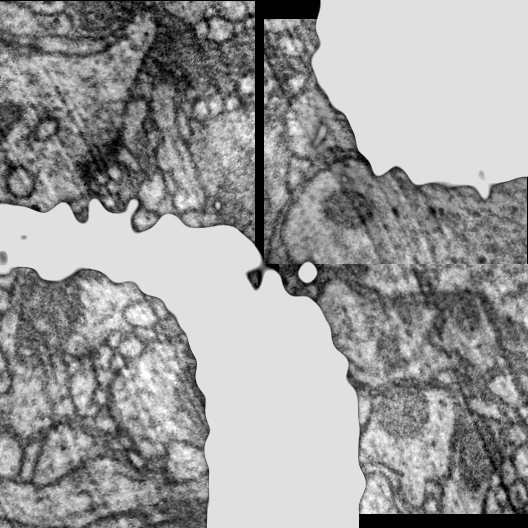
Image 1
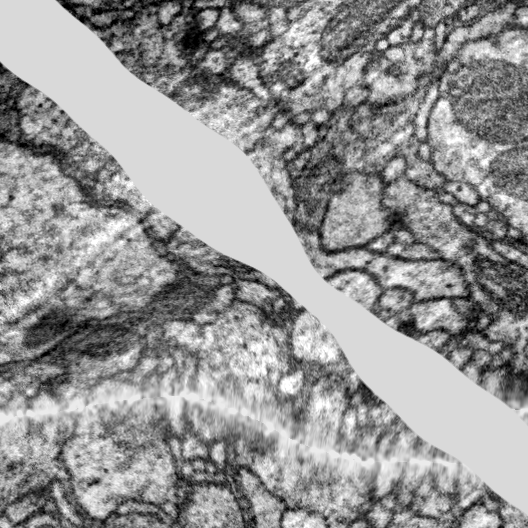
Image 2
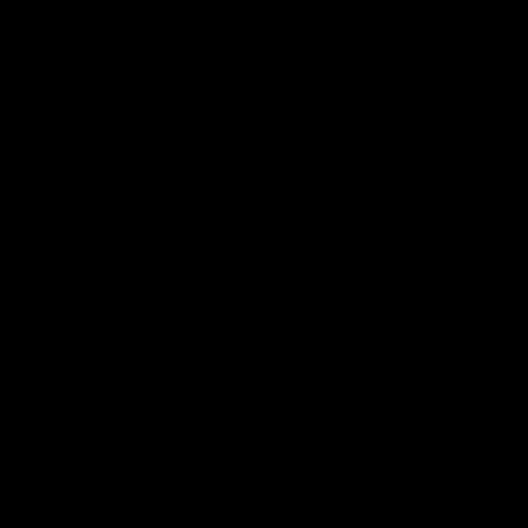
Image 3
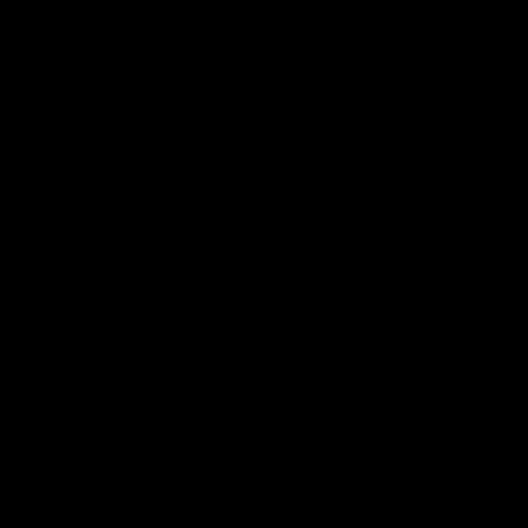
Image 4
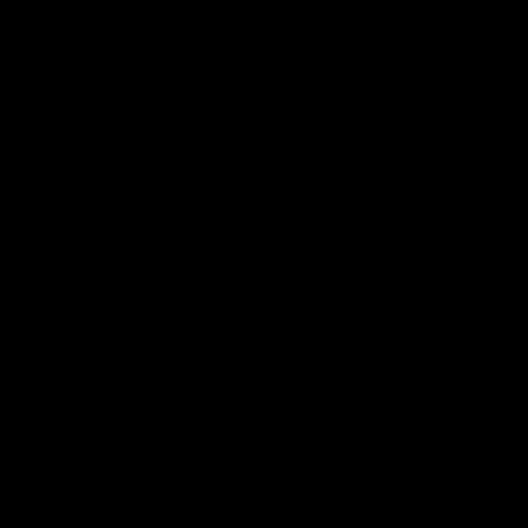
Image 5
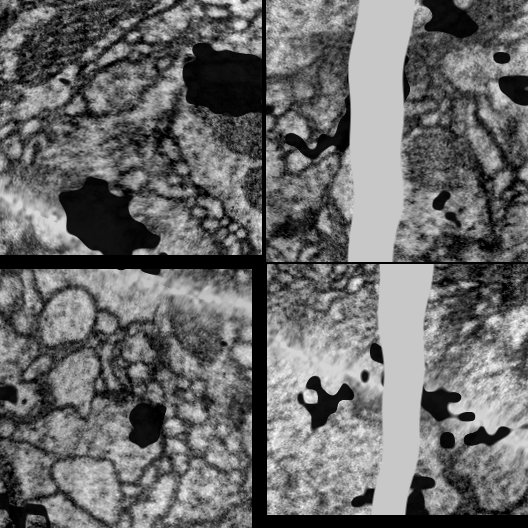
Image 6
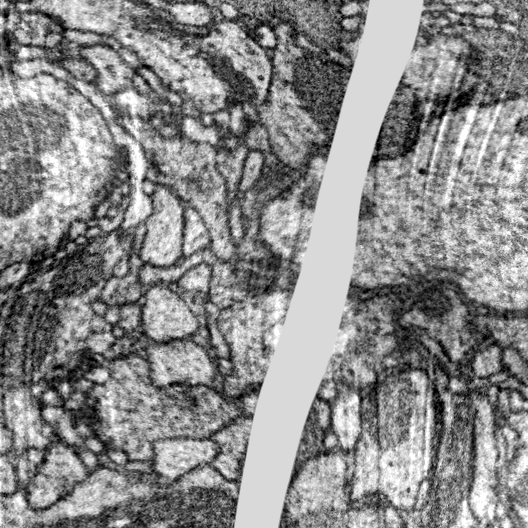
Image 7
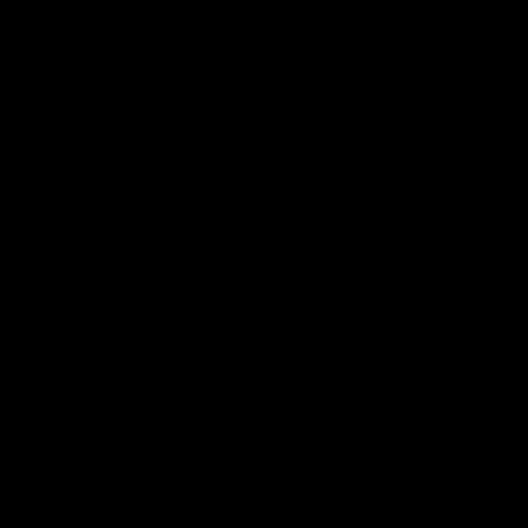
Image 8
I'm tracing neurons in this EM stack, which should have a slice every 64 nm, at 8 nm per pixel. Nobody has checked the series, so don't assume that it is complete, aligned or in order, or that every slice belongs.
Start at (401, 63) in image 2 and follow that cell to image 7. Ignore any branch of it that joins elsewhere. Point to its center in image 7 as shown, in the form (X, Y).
(130, 103)

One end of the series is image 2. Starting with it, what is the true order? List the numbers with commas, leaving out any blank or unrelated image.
2, 6, 7, 1

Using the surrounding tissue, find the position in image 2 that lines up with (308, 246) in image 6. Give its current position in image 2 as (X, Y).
(36, 509)

